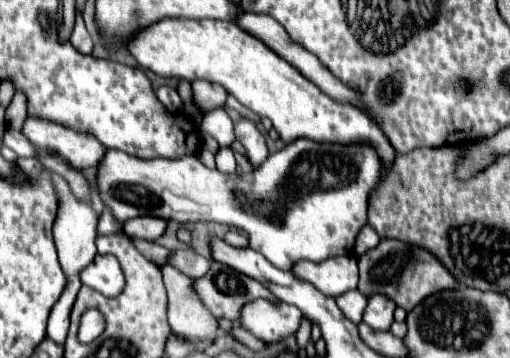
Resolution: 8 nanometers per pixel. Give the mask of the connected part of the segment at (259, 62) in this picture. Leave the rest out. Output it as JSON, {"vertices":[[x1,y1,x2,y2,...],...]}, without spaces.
{"vertices":[[167,17,147,27,147,31,139,31,135,39,127,39,123,45,135,57,139,67,153,71,159,77,175,77,189,83,195,79,205,79,223,85,253,113,271,119,275,131,285,143,299,137,341,145,363,141,377,149,385,171,393,167,395,151,381,127,371,121,367,113,363,115,361,109,337,103,325,95,315,83,273,53,261,39,243,31,233,21]]}

